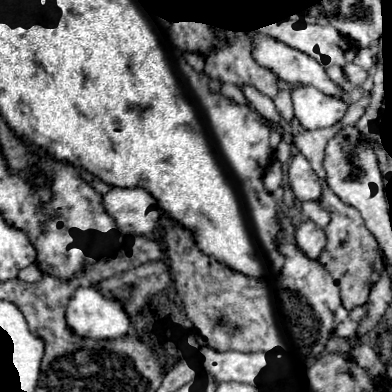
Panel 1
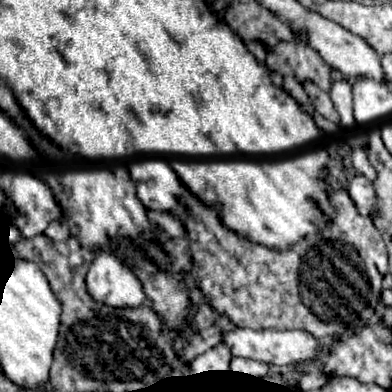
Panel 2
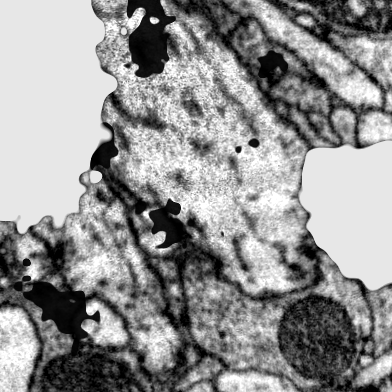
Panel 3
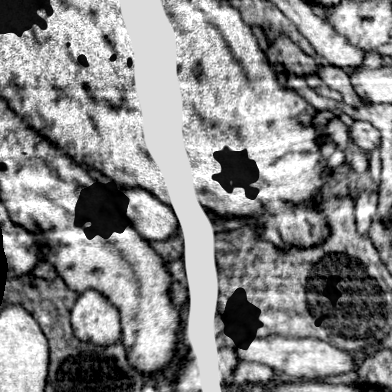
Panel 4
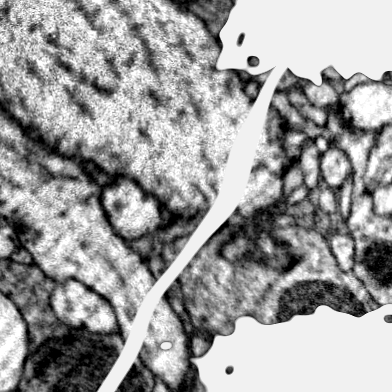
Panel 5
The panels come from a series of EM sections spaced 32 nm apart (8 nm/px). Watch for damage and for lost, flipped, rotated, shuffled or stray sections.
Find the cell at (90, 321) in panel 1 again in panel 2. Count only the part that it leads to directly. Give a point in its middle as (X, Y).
(109, 281)

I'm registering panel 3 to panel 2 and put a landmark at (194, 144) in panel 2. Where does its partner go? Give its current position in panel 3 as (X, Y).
(188, 159)

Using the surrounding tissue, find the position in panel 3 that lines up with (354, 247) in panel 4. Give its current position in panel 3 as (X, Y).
(341, 293)

